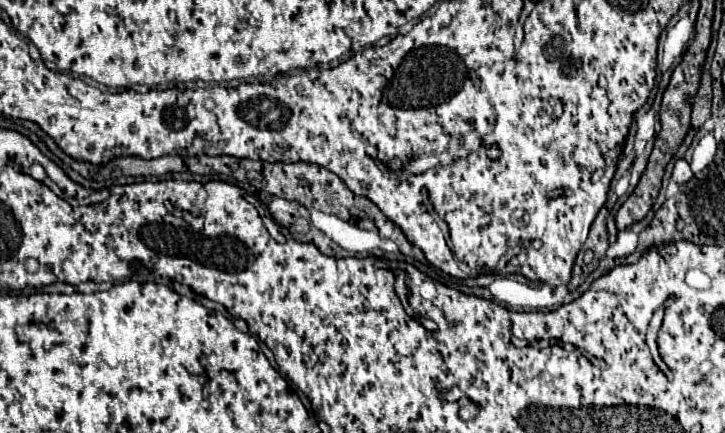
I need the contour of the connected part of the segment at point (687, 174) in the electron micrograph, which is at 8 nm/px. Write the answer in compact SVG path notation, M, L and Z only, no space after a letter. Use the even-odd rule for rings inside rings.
M678 159L678 161L676 161L672 179L674 179L678 185L684 185L686 181L692 179L692 169L690 169L690 165L688 165L684 159Z

